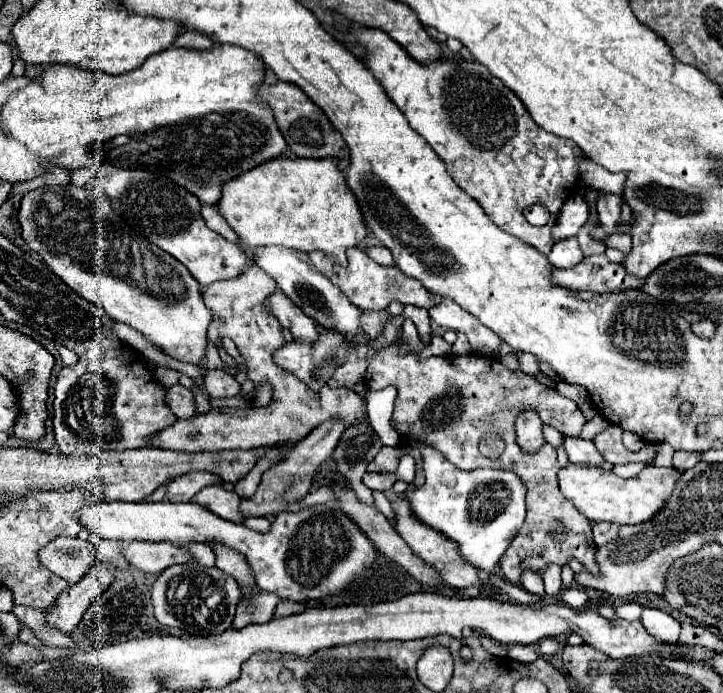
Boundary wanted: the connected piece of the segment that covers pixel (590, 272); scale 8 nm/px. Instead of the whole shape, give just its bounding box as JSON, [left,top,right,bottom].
[554,254,646,294]

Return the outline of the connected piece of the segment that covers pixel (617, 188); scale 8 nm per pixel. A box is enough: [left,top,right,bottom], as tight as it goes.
[580,162,626,194]

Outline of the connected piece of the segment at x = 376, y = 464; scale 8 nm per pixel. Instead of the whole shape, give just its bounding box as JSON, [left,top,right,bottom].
[368,446,402,472]

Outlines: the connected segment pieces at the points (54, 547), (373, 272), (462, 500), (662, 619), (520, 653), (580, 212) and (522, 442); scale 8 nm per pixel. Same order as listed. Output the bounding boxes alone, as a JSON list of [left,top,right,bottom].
[[38,538,96,584],[310,248,440,312],[406,444,526,572],[640,608,680,644],[508,646,538,662],[552,194,588,242],[516,412,544,452]]

